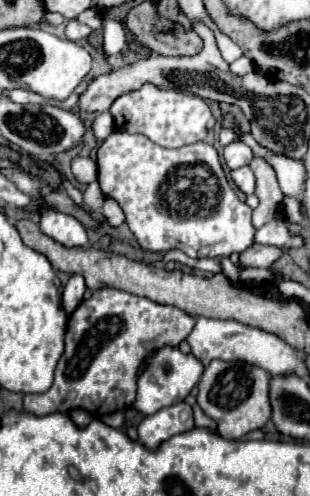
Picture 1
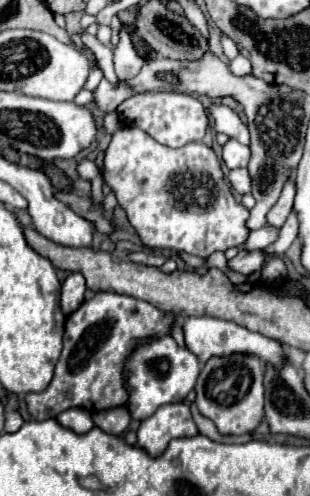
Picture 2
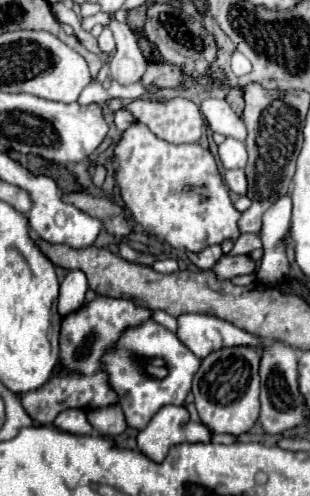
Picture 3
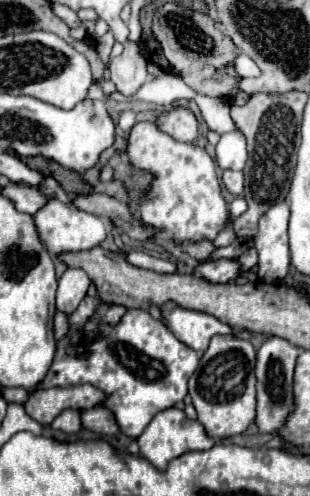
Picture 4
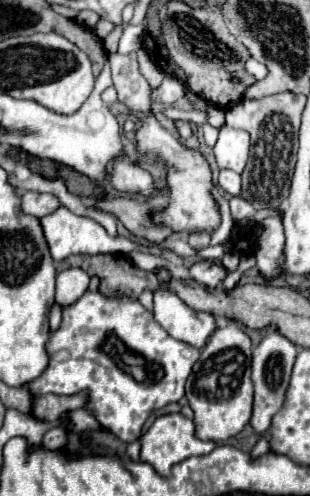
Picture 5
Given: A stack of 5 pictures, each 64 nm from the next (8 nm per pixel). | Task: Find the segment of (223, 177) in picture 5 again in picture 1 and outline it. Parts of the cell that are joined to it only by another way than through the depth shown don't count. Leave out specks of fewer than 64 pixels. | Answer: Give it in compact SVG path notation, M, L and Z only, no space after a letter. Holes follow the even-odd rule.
M242 166L238 170L232 170L232 180L244 194L254 194L256 178L254 178L254 172L250 166Z

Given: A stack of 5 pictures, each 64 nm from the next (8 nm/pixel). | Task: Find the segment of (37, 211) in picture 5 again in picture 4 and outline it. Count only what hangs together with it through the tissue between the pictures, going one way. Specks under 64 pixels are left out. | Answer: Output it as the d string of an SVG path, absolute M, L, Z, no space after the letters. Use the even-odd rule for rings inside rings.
M4 186L2 194L8 200L12 200L20 212L26 212L26 214L36 212L36 208L44 204L44 196L38 190L28 188L28 186Z

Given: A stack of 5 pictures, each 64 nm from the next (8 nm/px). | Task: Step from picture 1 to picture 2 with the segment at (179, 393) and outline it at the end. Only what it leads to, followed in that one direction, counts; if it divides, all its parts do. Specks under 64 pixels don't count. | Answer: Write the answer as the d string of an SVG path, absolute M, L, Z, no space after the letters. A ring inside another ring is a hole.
M164 336L150 344L138 344L130 362L126 364L128 390L130 390L128 410L132 418L144 420L164 404L182 402L194 388L200 370L202 366L198 358L188 348L180 348L172 336Z

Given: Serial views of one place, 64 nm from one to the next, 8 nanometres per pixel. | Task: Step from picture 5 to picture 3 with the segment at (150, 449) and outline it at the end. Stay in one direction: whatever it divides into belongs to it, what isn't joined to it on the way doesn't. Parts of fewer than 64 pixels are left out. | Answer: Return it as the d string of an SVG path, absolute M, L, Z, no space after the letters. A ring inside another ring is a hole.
M184 406L160 408L138 432L138 450L154 462L164 460L170 446L180 442L210 442L208 428L192 422Z

